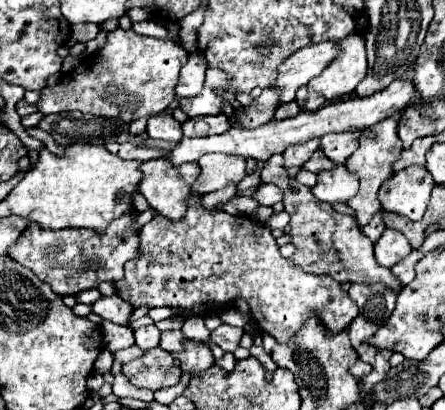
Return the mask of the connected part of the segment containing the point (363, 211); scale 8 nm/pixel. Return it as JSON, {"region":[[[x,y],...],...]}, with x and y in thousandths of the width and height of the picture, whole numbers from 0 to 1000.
{"region":[[[876,285],[876,290],[858,290],[858,300],[845,300],[836,315],[827,310],[822,324],[831,324],[831,329],[813,329],[809,359],[787,378],[787,388],[778,388],[782,417],[809,437],[804,471],[782,490],[782,500],[791,510],[800,510],[796,529],[809,554],[822,549],[836,534],[836,524],[854,510],[854,495],[845,480],[849,461],[867,437],[881,432],[881,398],[894,388],[894,378],[903,368],[903,344],[890,329],[890,305],[894,305],[894,295],[885,285]]]}

